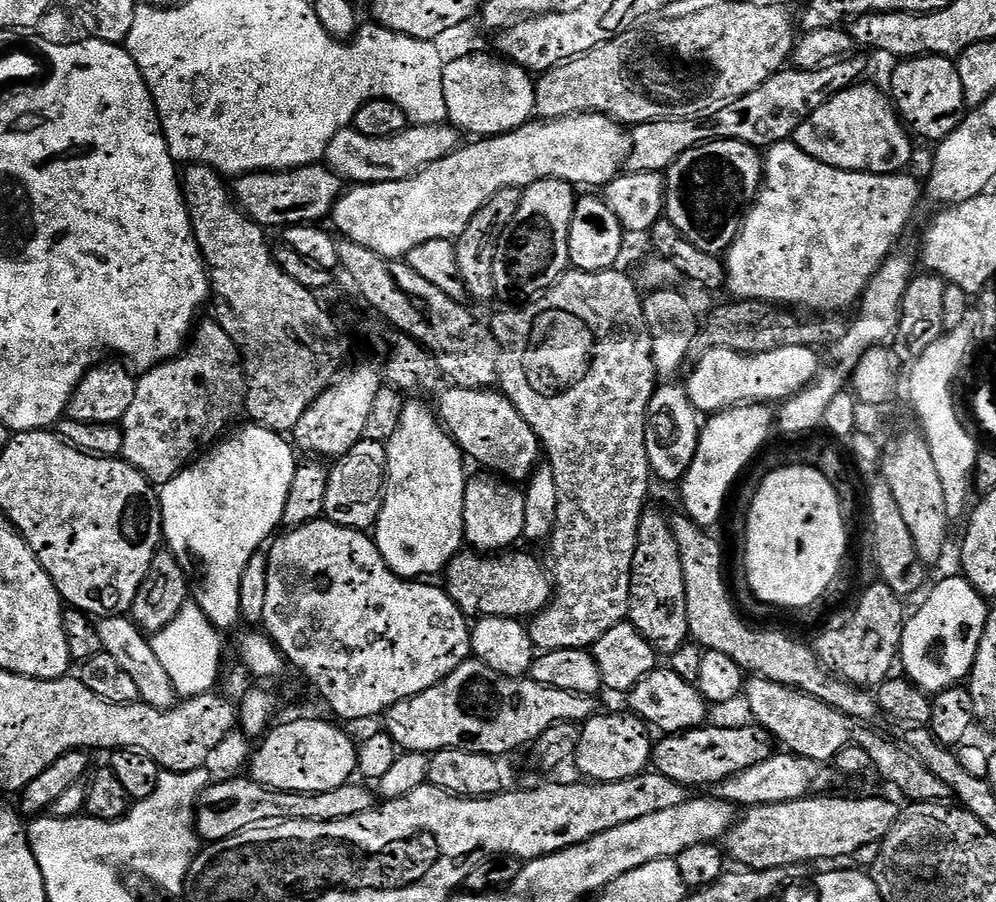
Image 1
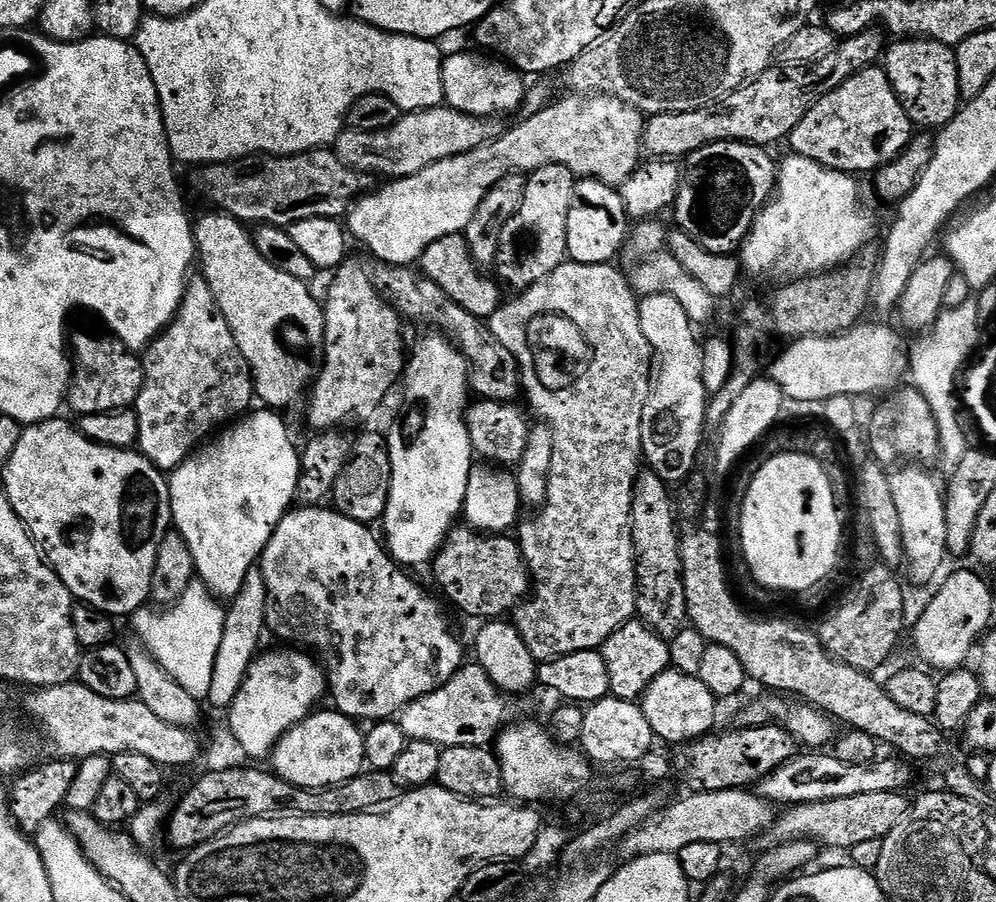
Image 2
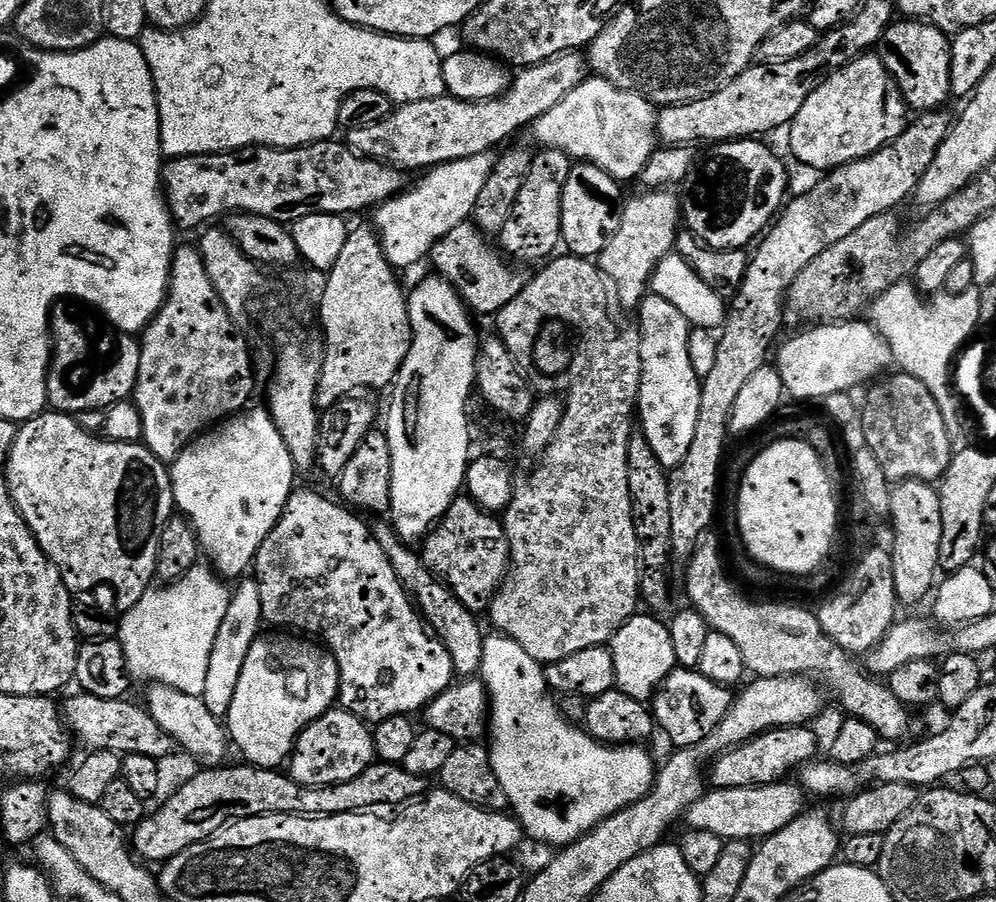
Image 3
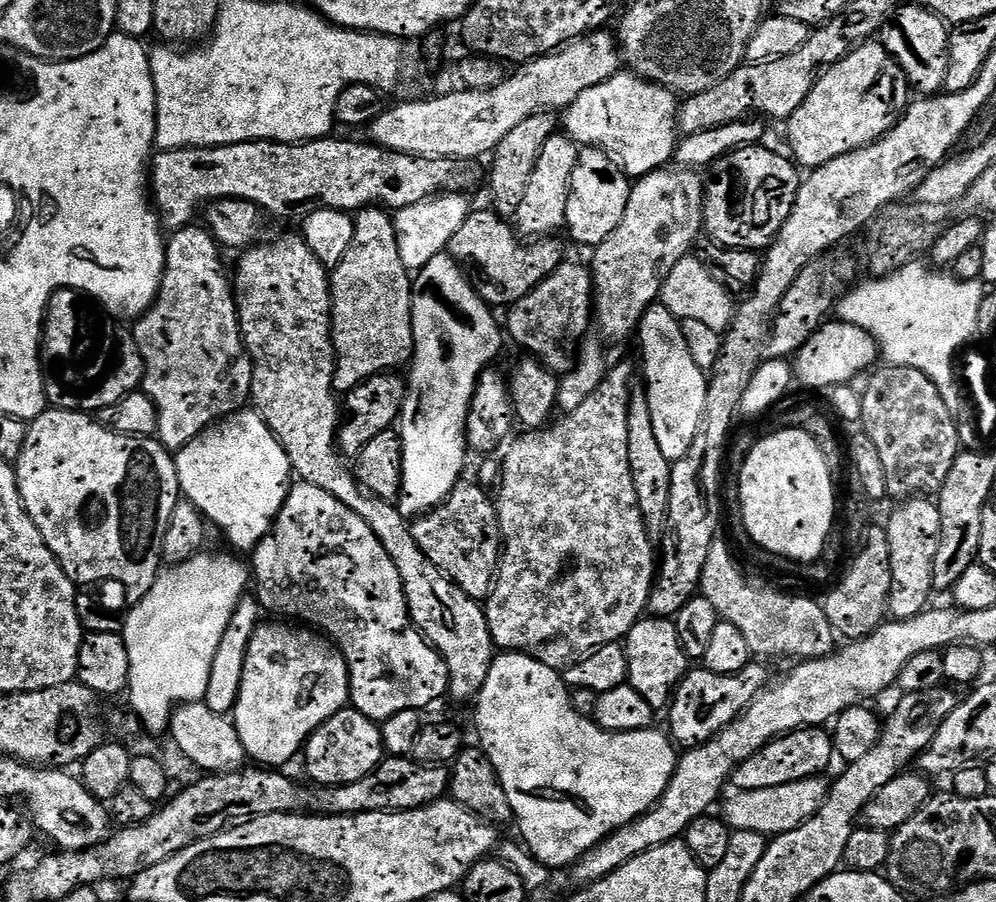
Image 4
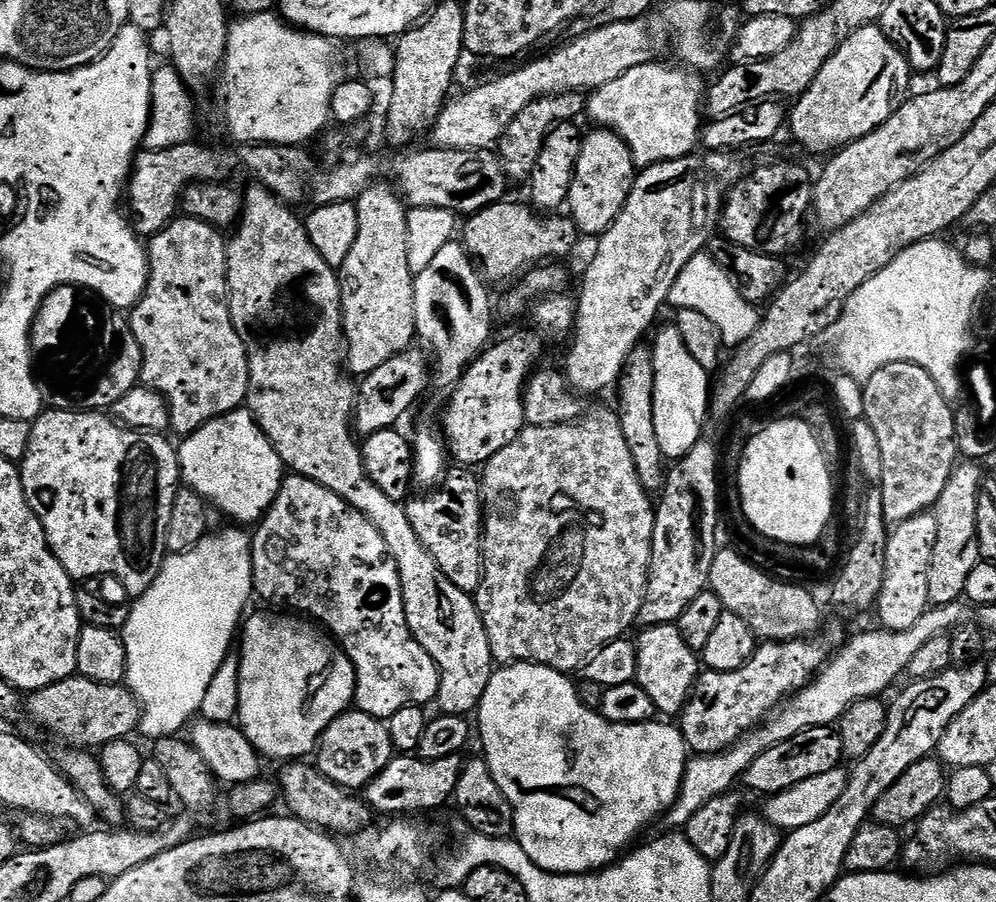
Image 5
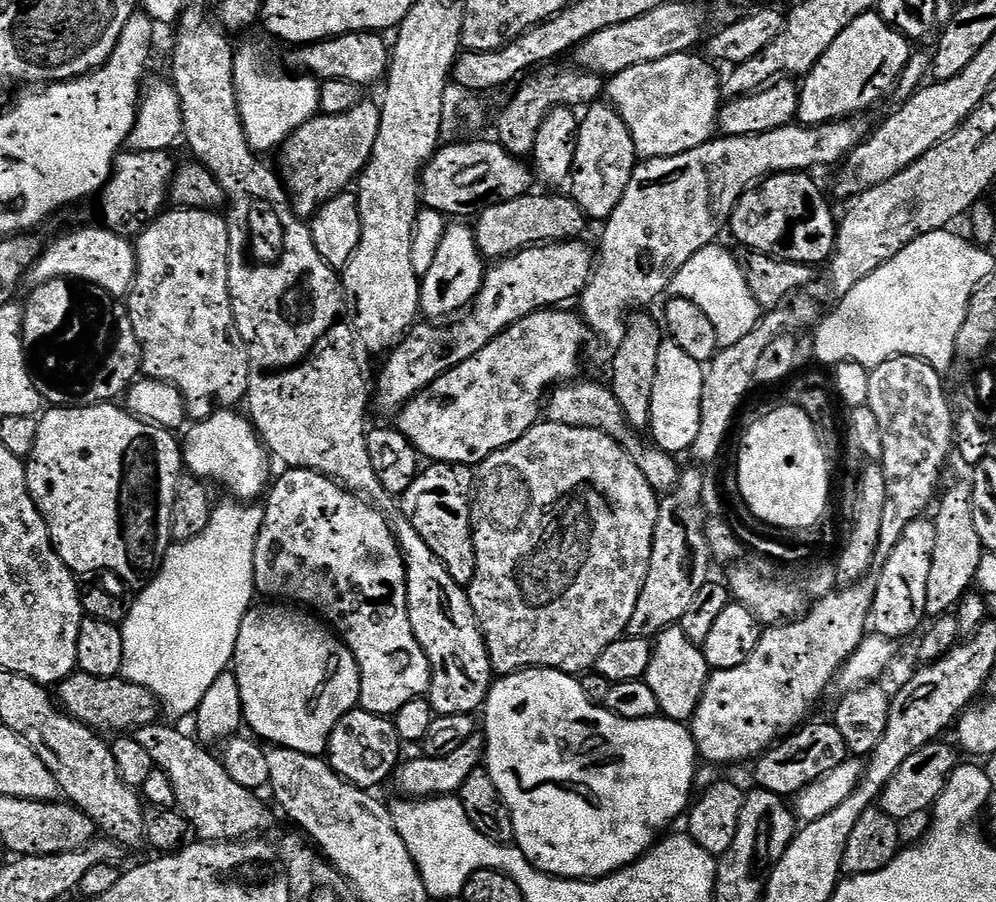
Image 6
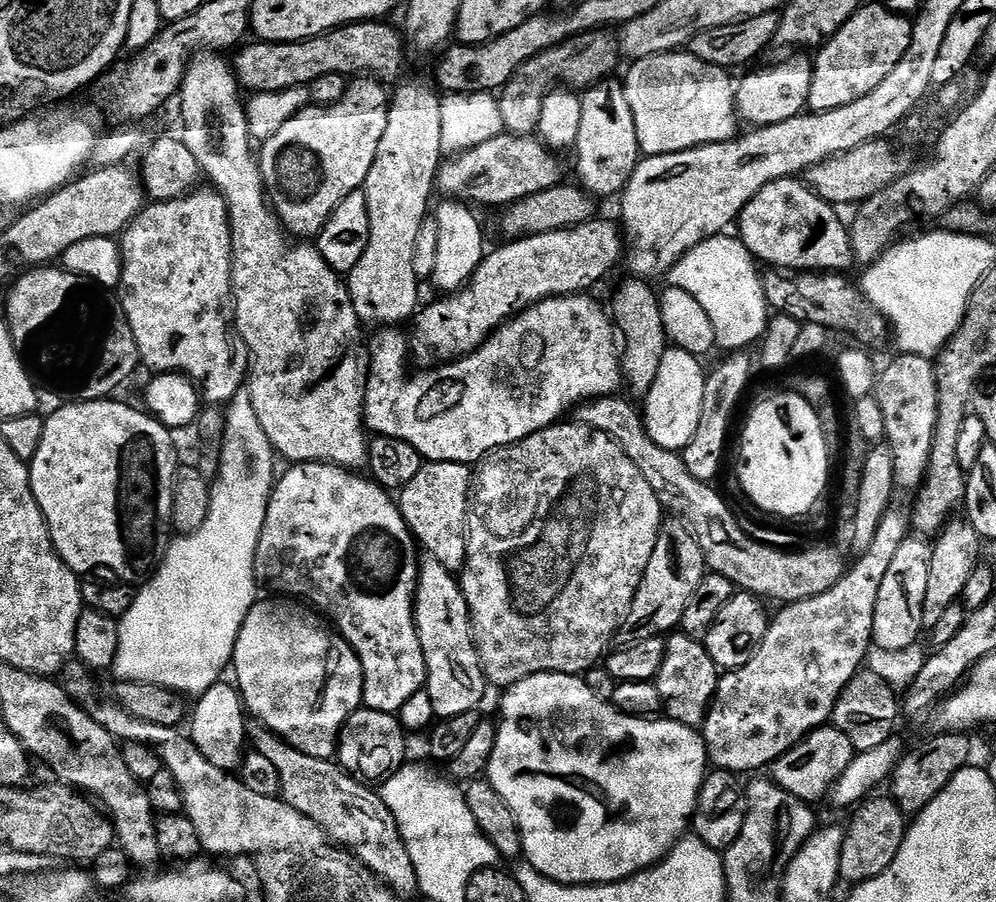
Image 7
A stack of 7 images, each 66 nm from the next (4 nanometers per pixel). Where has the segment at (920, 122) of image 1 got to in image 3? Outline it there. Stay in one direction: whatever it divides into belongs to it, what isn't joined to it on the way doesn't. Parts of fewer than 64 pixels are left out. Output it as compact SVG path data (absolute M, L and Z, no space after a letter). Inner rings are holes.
M907 18L897 19L886 30L882 41L882 59L886 70L896 81L896 87L904 95L904 103L913 113L923 114L934 112L945 107L944 103L952 96L952 83L950 82L950 66L952 65L952 40L949 33L938 30L932 24L921 24L919 20Z

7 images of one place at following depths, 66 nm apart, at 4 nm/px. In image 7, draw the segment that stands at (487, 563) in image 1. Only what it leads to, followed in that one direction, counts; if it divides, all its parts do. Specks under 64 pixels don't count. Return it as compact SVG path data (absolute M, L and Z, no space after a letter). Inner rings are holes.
M428 462L398 492L400 513L417 545L453 574L463 568L468 553L468 505L473 475L473 469L466 464Z

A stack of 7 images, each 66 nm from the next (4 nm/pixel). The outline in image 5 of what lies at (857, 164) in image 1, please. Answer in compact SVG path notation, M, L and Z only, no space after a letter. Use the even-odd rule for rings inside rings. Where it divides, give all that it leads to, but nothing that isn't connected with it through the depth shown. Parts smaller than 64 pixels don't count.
M876 24L854 30L838 50L818 70L818 78L790 108L792 136L808 152L835 153L845 144L853 144L858 138L878 130L898 105L909 95L908 59L886 38Z

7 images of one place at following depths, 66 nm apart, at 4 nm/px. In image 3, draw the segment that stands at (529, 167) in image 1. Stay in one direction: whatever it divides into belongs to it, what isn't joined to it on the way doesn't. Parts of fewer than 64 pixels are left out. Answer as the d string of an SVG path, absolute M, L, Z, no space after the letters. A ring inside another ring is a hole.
M588 78L579 84L554 110L542 114L531 125L530 133L541 149L557 148L571 156L573 161L596 164L615 180L635 181L657 151L657 105L645 96L627 92L603 78ZM492 152L474 154L470 158L452 160L448 164L437 164L435 168L425 171L420 181L400 193L393 200L387 200L375 209L374 227L380 234L380 241L384 247L388 261L397 270L412 268L420 259L427 257L431 253L433 246L442 239L454 226L465 223L475 213L478 194L482 194L482 186L486 186L486 178L490 178L494 156Z

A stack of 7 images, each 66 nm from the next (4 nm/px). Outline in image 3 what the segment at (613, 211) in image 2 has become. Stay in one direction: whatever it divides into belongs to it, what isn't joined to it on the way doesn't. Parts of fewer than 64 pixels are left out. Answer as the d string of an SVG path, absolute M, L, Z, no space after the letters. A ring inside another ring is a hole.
M583 162L573 163L570 178L566 178L566 186L562 194L562 230L560 239L567 251L574 256L585 258L599 257L602 251L614 238L620 225L622 199L620 200L621 181L615 180L606 170L596 164Z

